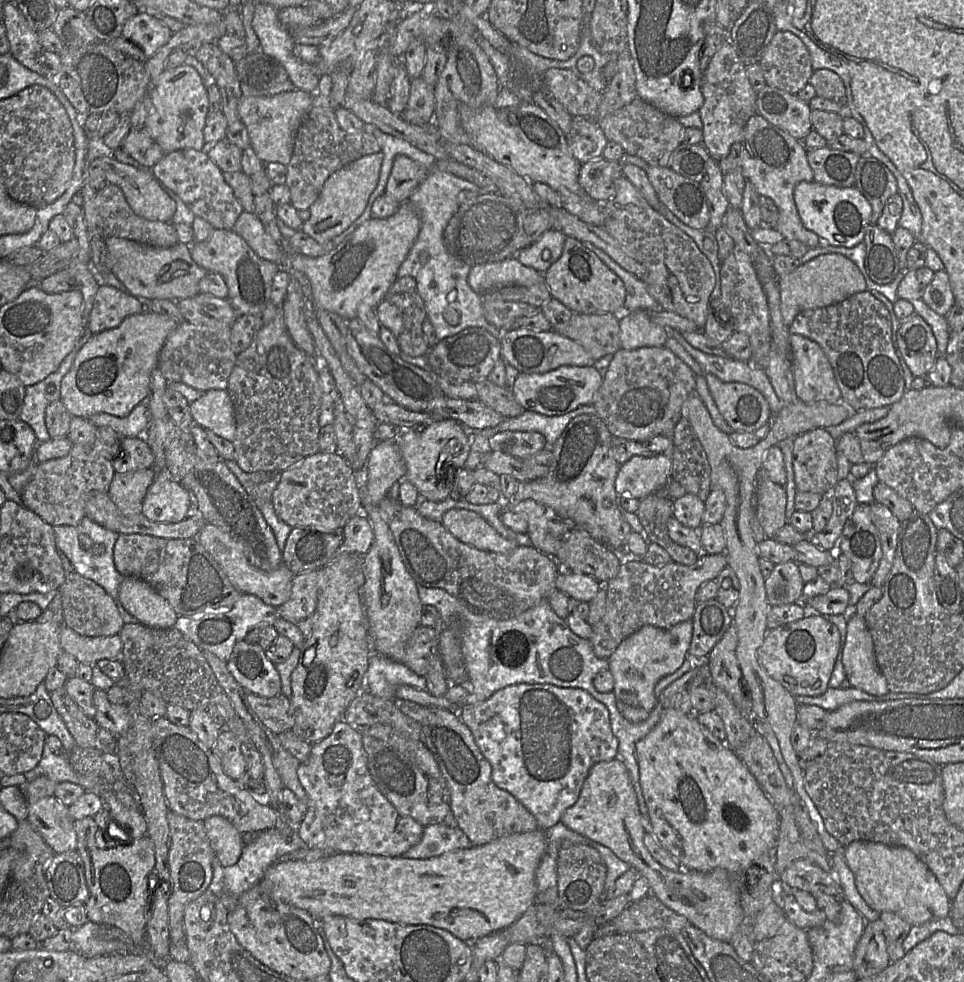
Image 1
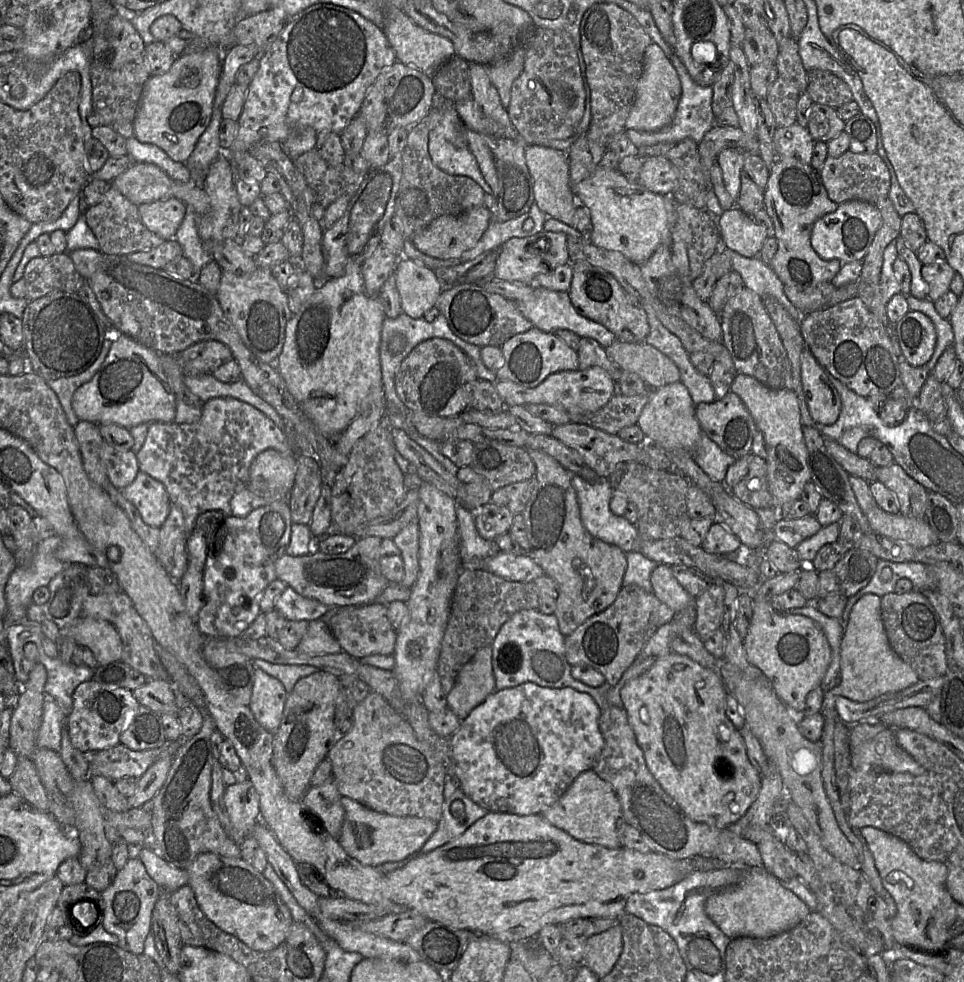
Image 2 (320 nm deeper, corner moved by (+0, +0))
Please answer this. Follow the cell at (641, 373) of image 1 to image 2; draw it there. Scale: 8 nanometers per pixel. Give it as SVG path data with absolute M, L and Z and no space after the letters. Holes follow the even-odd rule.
M620 390L620 395L615 394L603 408L590 416L592 427L611 435L617 435L622 429L637 425L649 397L650 390L642 395L630 397L623 395Z

